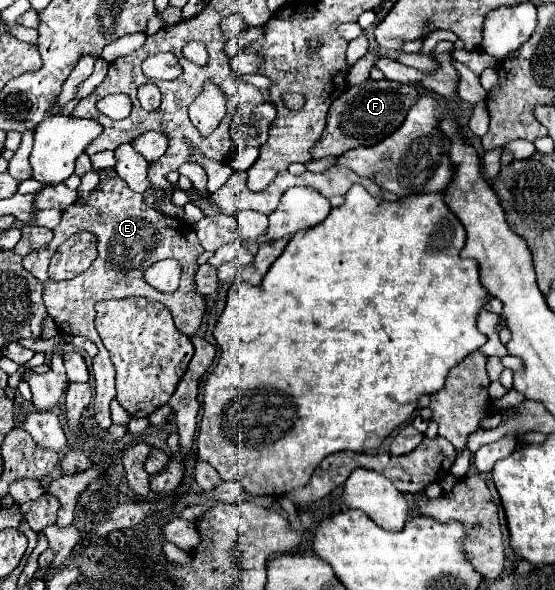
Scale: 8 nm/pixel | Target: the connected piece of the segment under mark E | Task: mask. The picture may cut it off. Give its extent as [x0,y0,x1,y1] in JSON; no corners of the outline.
[23,170,205,430]

